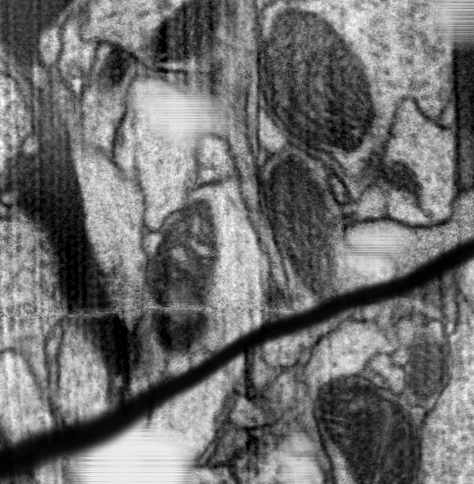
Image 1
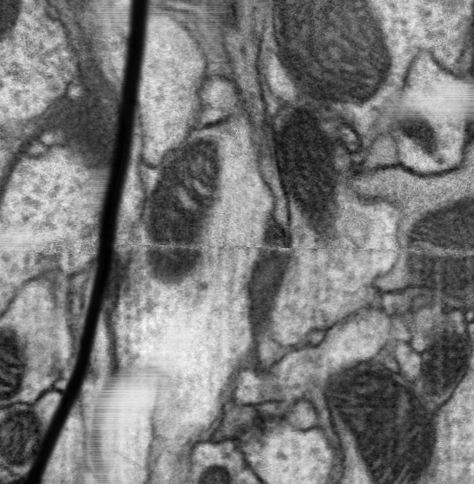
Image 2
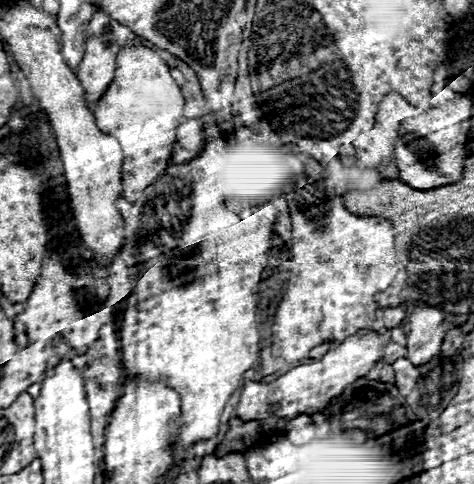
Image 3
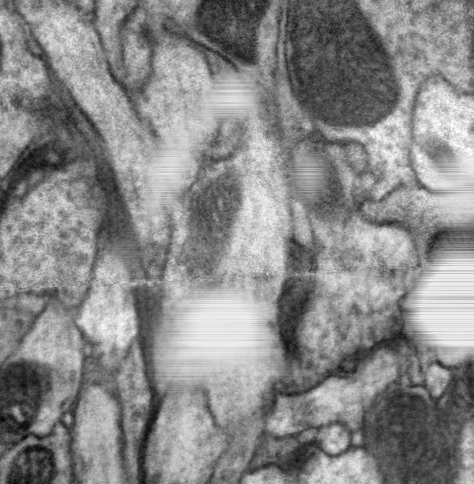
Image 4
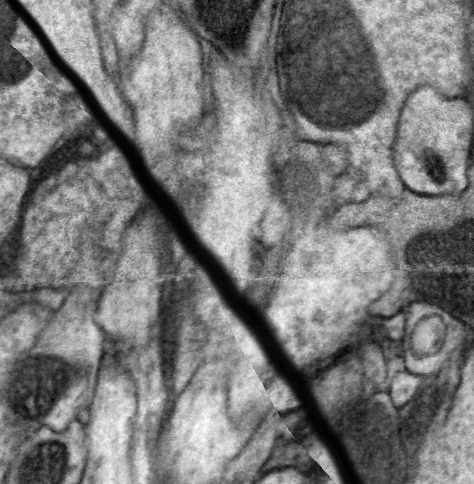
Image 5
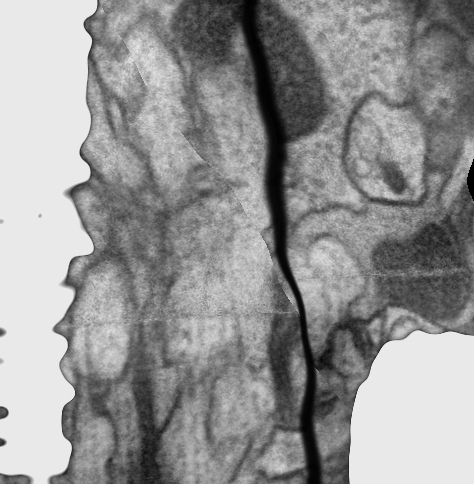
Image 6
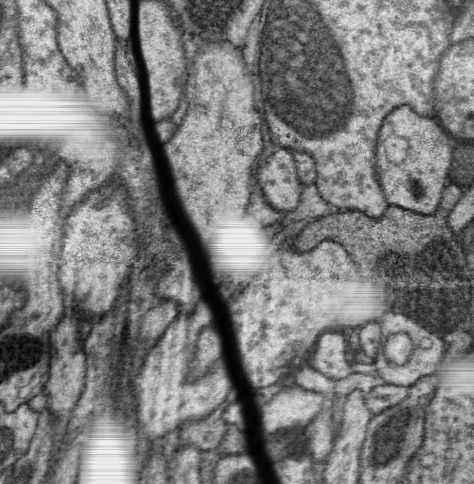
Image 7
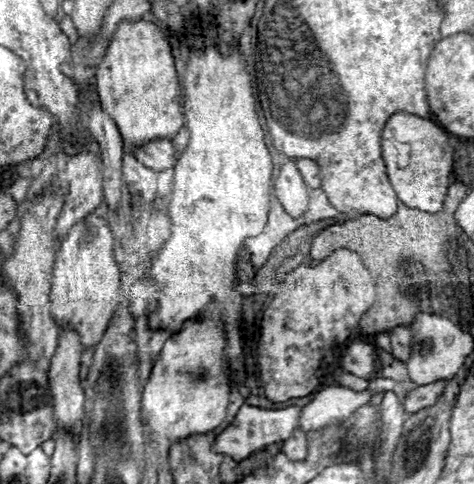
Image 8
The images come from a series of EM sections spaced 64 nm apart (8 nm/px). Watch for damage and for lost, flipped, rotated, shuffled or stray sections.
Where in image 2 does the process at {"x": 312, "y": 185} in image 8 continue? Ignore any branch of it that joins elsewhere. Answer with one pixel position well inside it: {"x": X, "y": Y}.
{"x": 349, "y": 136}

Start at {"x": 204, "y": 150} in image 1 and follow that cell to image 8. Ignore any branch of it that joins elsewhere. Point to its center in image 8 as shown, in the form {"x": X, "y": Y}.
{"x": 160, "y": 155}

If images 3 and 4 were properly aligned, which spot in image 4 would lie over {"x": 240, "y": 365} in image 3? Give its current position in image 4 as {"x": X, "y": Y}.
{"x": 271, "y": 378}

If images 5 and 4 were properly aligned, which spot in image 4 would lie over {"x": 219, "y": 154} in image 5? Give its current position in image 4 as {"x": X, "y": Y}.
{"x": 240, "y": 158}

